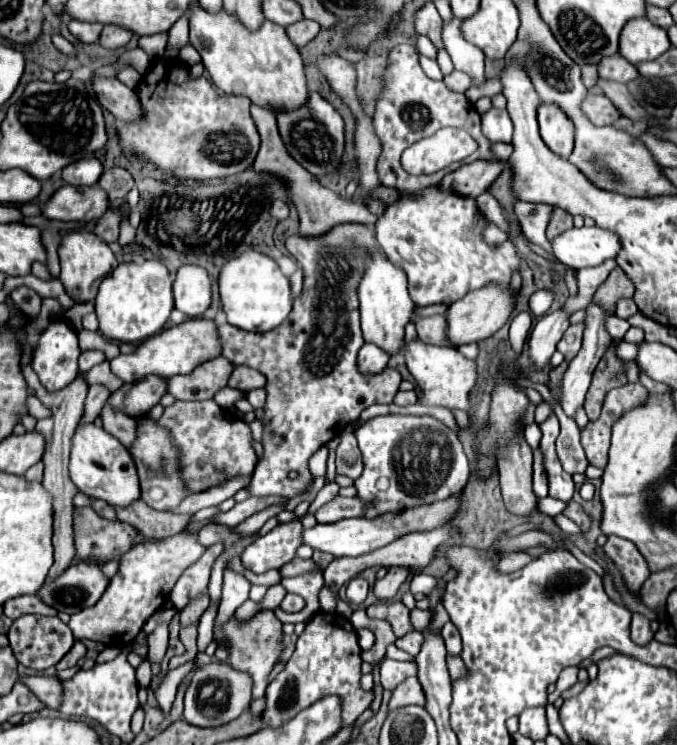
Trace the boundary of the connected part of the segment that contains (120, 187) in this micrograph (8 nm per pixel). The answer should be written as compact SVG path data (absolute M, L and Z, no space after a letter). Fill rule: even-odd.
M110 168L110 170L106 170L100 176L98 184L108 192L110 202L124 198L134 188L134 180L132 180L130 172L124 170L124 168Z

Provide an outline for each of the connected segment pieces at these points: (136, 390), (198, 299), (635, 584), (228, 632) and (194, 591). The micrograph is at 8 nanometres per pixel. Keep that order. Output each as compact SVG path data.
M146 376L140 382L124 384L120 390L116 390L110 396L110 404L114 404L114 408L120 408L130 416L140 416L150 408L154 408L160 402L160 398L166 394L166 390L168 386L164 378Z
M186 264L176 272L174 306L190 318L200 318L212 302L212 282L204 268Z
M608 536L608 542L602 546L602 550L616 564L618 572L622 574L622 580L624 580L628 592L638 596L642 584L650 576L646 560L638 552L638 548L632 542L628 542L628 540L622 540L618 536Z
M262 610L258 612L250 622L246 622L244 626L238 626L234 622L234 618L230 618L230 622L216 634L216 642L220 640L226 640L228 642L228 648L230 648L230 666L236 668L236 670L242 670L242 672L248 672L252 678L254 678L254 698L262 696L268 682L268 674L272 672L274 664L278 662L278 656L280 656L280 650L282 650L282 624L280 620L274 616L272 610Z
M216 542L206 548L202 558L198 558L176 582L176 586L170 592L170 602L176 610L184 610L186 604L190 604L194 598L208 594L208 580L212 572L214 560L224 552L224 542Z

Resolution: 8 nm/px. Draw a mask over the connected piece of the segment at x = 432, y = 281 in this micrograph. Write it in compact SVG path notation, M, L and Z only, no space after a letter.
M436 186L426 190L414 192L414 196L400 198L396 204L386 208L386 214L376 222L376 238L382 246L384 254L390 262L406 272L408 278L408 292L416 306L430 306L430 304L446 304L464 298L468 292L486 286L486 282L500 282L508 284L512 272L518 270L520 258L508 242L504 242L498 250L492 250L482 240L482 228L486 226L486 218L480 214L476 200L462 198L454 192L440 192Z

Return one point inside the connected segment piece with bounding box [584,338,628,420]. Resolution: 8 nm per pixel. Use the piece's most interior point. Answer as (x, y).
(610, 372)

